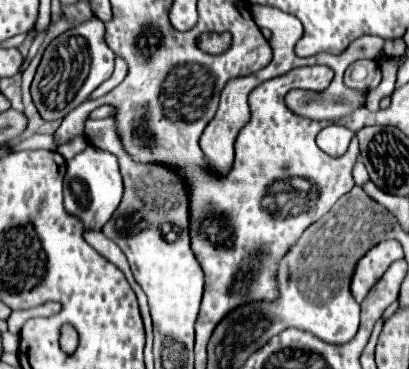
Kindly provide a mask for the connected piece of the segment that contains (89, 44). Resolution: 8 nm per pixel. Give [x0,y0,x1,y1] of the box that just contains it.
[31,18,115,120]

